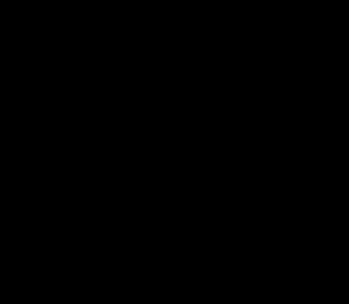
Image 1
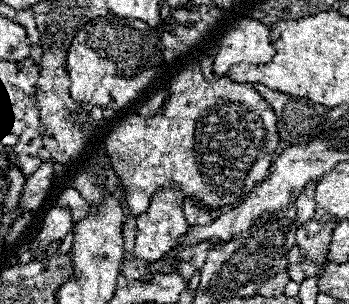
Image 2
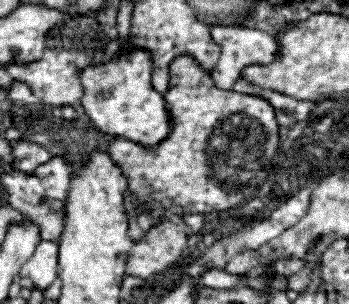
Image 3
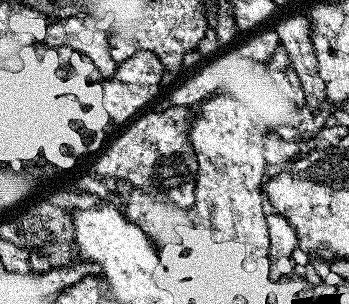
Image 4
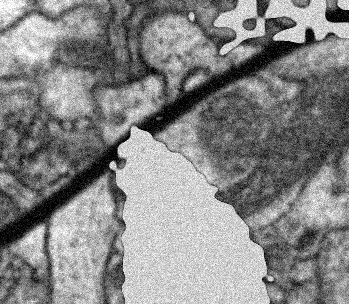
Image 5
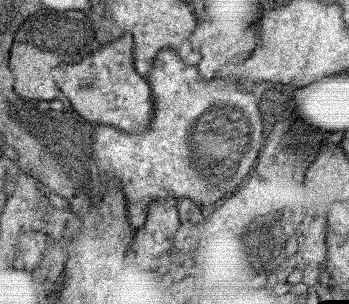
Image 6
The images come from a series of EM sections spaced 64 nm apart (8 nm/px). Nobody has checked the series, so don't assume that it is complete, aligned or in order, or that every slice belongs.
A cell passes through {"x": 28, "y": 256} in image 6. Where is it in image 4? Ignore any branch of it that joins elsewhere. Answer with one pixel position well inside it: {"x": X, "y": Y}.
{"x": 283, "y": 239}

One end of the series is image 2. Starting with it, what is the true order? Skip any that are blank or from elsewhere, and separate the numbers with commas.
2, 6, 3, 5, 4

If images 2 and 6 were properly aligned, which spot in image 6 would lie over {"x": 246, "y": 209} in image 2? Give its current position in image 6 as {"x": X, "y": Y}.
{"x": 238, "y": 204}

